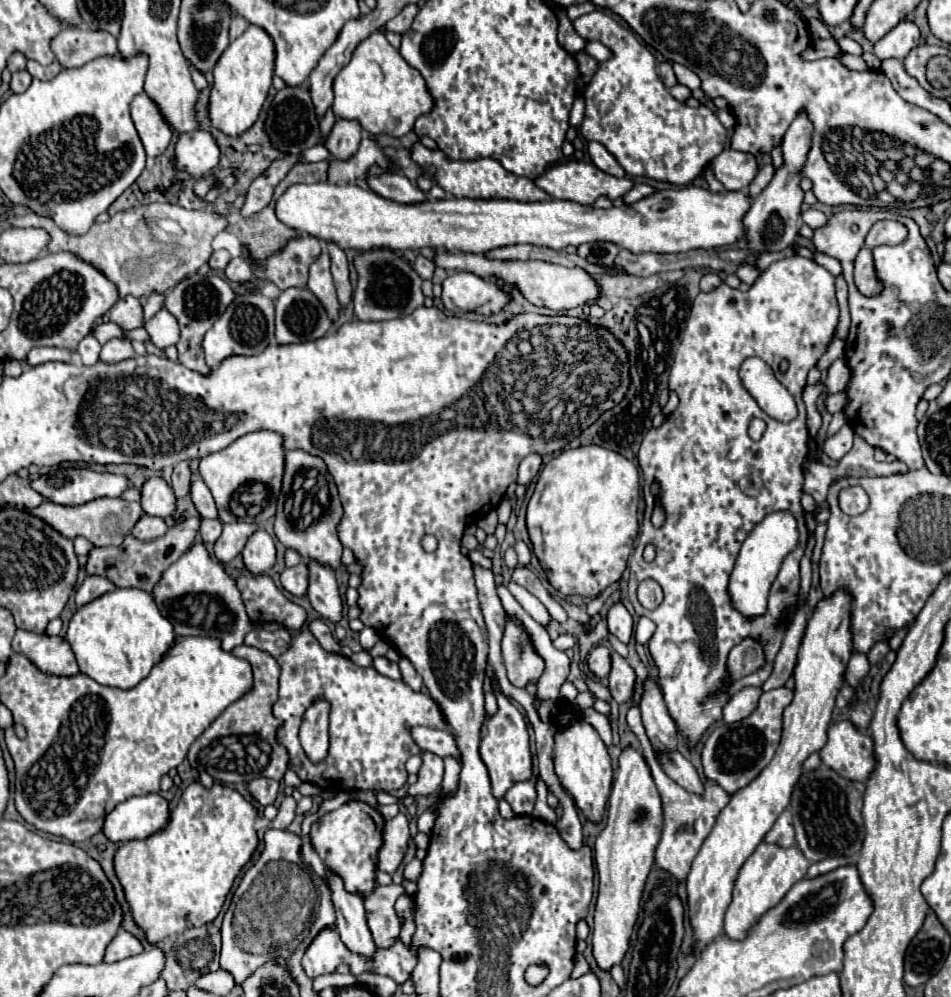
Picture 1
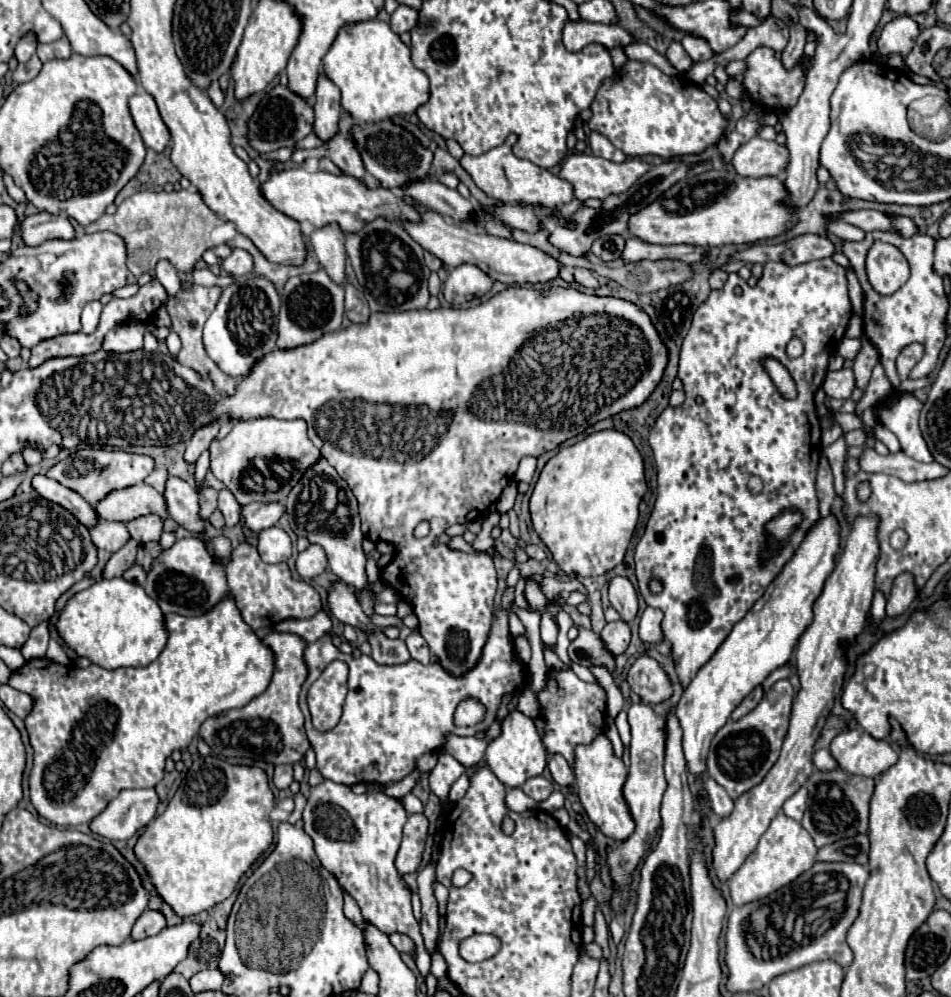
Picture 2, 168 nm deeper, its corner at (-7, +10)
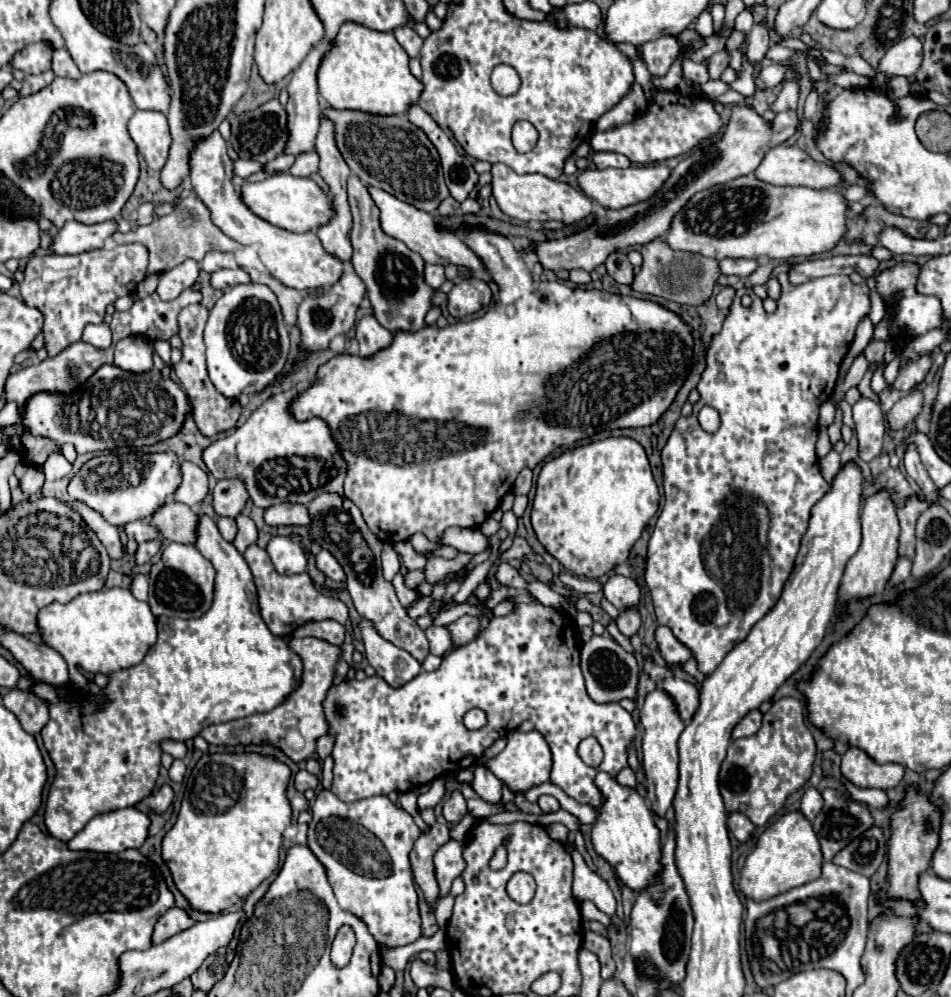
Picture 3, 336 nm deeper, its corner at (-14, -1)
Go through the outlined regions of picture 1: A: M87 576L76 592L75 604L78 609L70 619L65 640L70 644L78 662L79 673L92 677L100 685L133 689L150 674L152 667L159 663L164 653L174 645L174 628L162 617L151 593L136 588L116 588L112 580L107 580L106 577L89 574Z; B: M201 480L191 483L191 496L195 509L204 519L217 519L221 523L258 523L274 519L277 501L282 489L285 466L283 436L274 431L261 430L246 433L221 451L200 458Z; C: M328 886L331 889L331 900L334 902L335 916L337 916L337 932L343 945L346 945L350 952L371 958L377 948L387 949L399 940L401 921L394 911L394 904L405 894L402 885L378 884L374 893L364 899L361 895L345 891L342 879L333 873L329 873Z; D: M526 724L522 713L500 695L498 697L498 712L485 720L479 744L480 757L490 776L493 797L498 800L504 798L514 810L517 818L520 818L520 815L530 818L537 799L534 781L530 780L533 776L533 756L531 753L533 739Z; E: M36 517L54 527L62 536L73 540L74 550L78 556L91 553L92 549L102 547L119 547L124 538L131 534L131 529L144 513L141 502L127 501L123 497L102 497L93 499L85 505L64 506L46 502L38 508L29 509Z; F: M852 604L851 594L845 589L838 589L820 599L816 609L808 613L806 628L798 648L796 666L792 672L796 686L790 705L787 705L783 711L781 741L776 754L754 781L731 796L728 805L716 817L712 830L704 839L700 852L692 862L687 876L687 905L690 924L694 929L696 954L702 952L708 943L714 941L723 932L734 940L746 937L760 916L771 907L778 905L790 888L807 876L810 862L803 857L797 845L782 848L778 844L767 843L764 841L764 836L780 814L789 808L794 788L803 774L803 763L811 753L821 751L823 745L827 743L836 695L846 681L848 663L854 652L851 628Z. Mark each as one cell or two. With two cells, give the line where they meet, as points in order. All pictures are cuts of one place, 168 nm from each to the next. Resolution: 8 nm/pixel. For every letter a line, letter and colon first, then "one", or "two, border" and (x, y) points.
A: two, border (116, 588), (104, 592), (77, 607)
B: two, border (201, 480), (213, 496), (220, 519)
C: two, border (364, 899), (363, 905), (367, 927), (377, 947)
D: two, border (529, 780), (516, 782), (504, 794), (504, 797)
E: two, border (73, 540), (76, 536), (80, 535), (95, 547)
F: two, border (763, 840), (747, 857), (735, 876), (730, 902), (725, 909), (723, 917), (723, 931)

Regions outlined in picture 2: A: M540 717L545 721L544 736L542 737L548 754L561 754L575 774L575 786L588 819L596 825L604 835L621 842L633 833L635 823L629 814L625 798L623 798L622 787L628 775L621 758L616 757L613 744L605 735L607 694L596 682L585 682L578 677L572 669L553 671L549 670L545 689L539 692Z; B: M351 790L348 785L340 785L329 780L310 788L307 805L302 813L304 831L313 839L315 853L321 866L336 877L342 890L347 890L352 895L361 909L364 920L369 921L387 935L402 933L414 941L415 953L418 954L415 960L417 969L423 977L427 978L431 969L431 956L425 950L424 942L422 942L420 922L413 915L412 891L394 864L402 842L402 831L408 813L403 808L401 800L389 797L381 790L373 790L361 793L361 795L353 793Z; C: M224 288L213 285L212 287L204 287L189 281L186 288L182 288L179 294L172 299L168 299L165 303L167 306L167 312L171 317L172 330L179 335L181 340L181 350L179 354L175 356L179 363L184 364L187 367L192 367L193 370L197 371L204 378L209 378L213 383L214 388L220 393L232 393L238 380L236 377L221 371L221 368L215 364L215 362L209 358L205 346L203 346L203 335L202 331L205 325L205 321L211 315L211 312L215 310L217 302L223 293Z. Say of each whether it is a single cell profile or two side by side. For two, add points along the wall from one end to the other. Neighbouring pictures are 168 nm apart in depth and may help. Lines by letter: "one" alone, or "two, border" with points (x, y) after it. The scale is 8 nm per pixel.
A: two, border (603, 732), (599, 732), (589, 742), (580, 743), (573, 749), (572, 766)
B: one
C: one

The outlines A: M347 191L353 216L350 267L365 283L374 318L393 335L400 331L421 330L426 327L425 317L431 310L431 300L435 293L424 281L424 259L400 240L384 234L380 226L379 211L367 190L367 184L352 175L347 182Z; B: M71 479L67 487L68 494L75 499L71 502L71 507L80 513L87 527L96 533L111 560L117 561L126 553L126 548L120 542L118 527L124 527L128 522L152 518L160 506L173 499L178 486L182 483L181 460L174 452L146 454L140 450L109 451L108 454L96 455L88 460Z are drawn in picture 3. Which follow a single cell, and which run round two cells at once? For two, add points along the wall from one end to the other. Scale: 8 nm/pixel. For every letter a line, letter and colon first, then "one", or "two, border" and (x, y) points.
A: one
B: two, border (75, 500), (79, 499), (97, 511), (109, 523), (117, 527)

